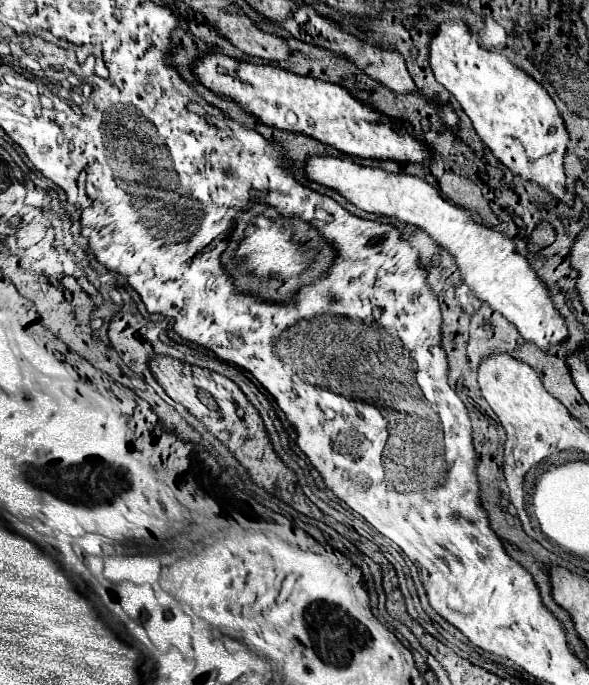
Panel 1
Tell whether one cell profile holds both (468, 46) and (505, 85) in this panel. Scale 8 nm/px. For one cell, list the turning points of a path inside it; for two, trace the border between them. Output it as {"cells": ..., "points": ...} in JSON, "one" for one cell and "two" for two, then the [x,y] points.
{"cells":"one","points":[[484,68]]}

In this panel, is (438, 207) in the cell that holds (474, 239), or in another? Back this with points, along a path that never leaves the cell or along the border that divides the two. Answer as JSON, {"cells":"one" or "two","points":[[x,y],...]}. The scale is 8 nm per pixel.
{"cells":"one","points":[[472,241],[453,228]]}

